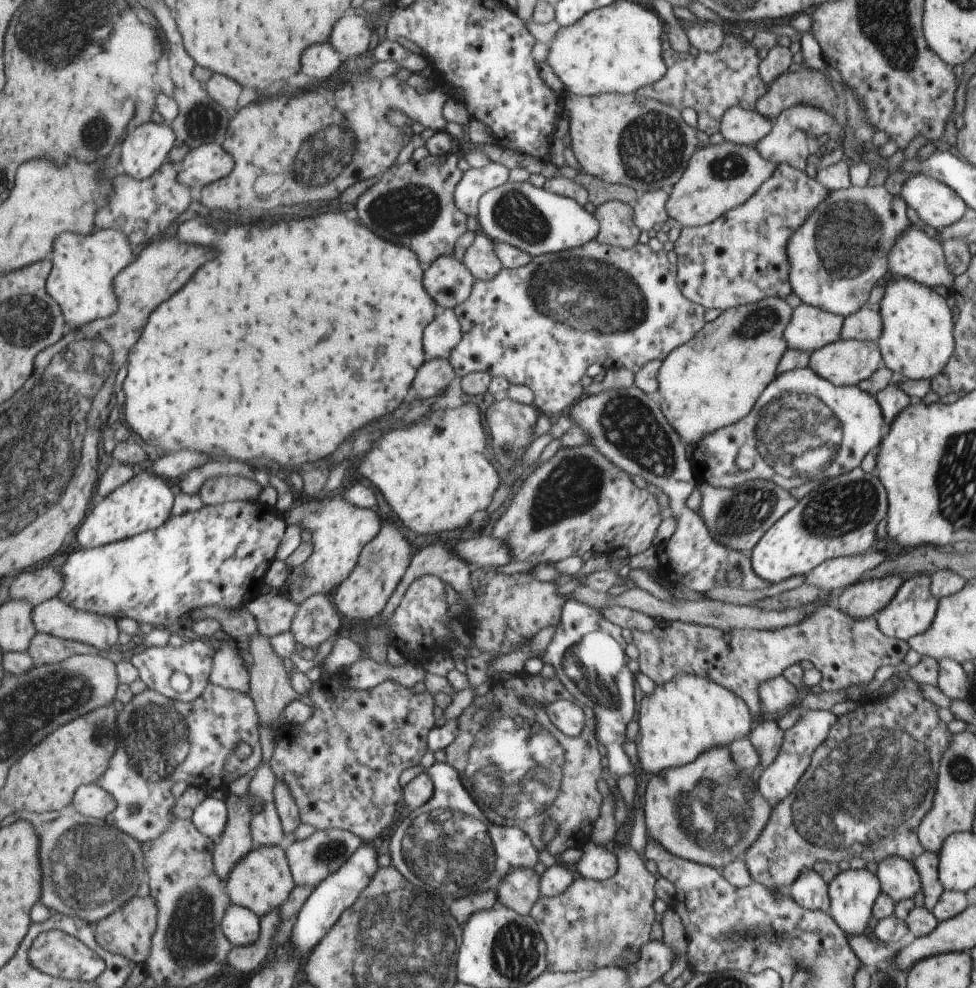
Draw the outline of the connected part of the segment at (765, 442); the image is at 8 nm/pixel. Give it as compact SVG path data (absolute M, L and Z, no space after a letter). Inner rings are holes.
M810 367L788 370L777 374L748 416L729 427L710 432L694 445L690 459L693 463L692 472L697 485L708 483L714 488L731 490L744 487L750 480L775 481L788 490L800 488L811 480L826 481L859 467L866 454L880 444L884 415L876 396L857 385L834 385L818 376ZM747 438L752 439L758 452L752 471L735 468L735 453L739 450L737 444L746 442Z

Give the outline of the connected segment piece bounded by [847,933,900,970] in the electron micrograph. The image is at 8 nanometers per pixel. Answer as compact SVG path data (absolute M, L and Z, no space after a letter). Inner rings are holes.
M856 934L856 936L848 936L848 943L853 947L853 951L861 959L861 964L873 970L880 968L882 962L894 960L894 956L900 952L898 946L878 944L872 942L866 934Z

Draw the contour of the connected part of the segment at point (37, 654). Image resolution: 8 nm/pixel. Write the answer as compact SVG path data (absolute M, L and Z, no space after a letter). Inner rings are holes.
M39 632L33 640L31 650L36 664L58 664L76 655L98 652L95 646L85 642L66 640L48 633Z

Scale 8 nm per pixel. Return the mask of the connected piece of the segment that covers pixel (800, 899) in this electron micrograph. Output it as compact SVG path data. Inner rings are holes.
M806 868L800 878L787 889L787 893L790 898L802 905L802 908L828 913L830 908L828 887L818 872L813 868Z

